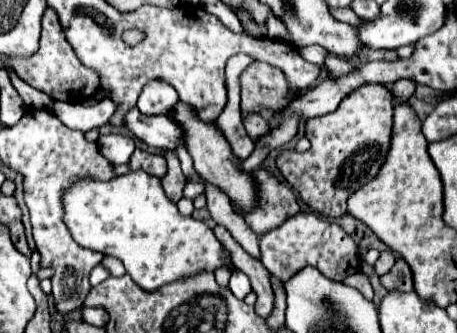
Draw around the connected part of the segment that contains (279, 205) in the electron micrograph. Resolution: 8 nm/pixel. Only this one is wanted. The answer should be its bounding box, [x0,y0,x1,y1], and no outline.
[245,170,299,236]

